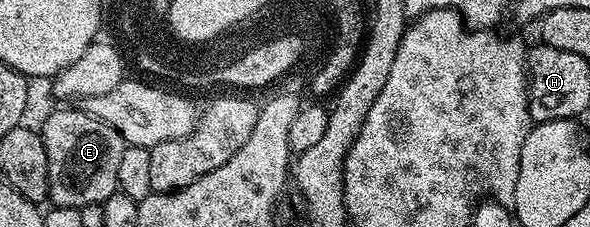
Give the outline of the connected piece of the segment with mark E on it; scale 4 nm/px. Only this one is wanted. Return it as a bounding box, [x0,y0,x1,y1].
[42,107,126,210]

